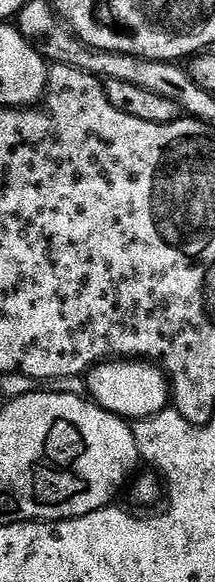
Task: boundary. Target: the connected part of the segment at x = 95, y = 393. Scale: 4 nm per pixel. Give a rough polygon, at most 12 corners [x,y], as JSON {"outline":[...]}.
{"outline":[[141,359],[85,374],[94,404],[145,419],[172,401],[170,382]]}

